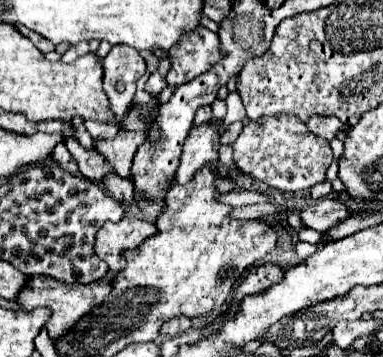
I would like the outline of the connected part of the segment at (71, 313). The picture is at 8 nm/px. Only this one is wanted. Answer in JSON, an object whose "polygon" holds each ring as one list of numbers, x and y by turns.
{"polygon":[[31,276,27,280,27,286,19,294,19,304,25,310,33,310,39,306,49,306,53,310,53,318,47,322,47,330,51,340,59,340,59,336,65,336,91,308,103,302,103,298,111,292,111,278,105,276,103,280,97,280,95,284,63,284,59,280,51,280,49,276]]}

